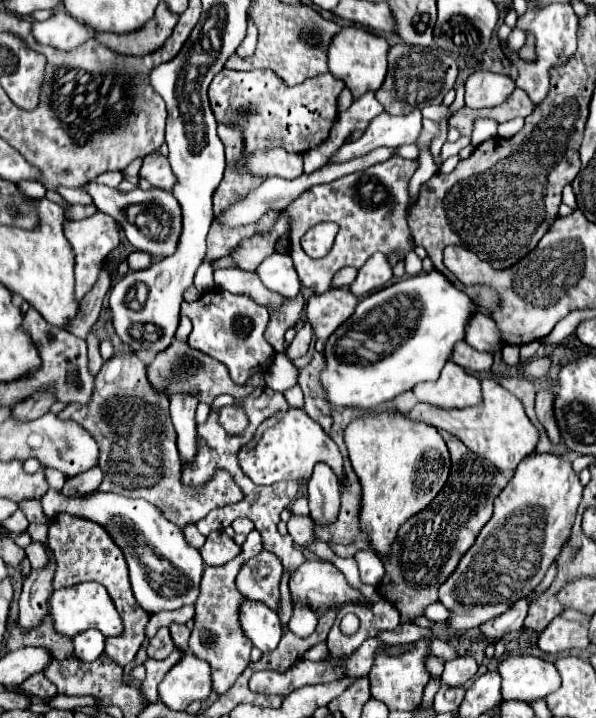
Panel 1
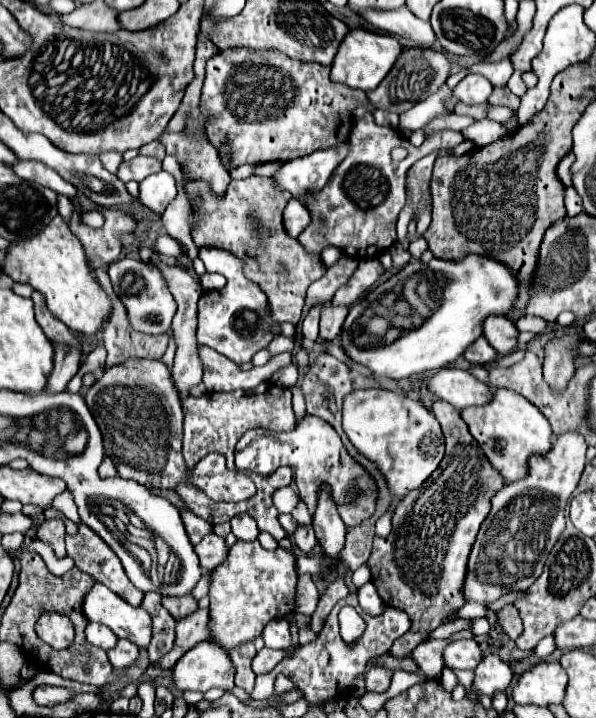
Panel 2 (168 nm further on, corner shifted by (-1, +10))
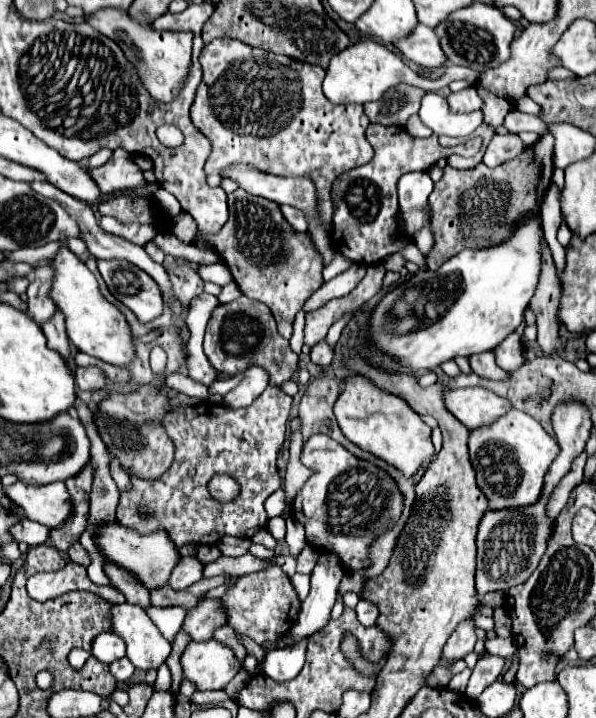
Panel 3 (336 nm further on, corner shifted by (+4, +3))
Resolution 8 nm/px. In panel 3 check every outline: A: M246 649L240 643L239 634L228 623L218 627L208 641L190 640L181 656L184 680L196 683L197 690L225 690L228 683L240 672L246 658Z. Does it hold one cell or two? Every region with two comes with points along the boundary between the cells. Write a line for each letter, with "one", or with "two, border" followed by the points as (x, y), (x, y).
A: two, border (213, 638), (217, 638), (228, 646), (241, 662)

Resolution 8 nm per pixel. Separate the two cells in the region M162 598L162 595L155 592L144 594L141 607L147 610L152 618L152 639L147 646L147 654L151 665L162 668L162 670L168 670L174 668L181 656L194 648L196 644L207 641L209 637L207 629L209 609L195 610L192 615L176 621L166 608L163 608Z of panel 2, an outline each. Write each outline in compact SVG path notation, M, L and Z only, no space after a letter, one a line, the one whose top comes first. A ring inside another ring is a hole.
M150 592L144 594L141 607L150 613L152 618L152 639L147 646L150 661L156 661L172 649L175 641L177 621L163 608L162 595Z
M198 609L192 615L177 620L175 627L175 641L171 650L156 661L151 661L152 666L168 670L174 668L176 662L188 650L196 644L207 641L209 637L207 624L209 620L209 609Z

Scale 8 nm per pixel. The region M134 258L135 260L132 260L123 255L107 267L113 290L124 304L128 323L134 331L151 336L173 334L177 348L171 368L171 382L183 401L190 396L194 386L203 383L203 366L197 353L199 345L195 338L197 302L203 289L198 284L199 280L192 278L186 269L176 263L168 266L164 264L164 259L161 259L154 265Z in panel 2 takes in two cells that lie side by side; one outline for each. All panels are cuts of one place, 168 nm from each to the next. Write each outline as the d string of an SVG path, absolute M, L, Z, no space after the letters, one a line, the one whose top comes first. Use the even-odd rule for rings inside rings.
M123 255L107 267L113 290L125 306L128 323L134 331L141 334L156 336L171 333L177 303L168 289L165 276L157 265L134 258L132 260Z
M164 259L157 262L157 267L160 268L162 274L165 276L168 284L168 289L177 303L177 310L171 324L171 333L176 343L176 353L174 358L174 365L171 368L171 382L178 391L181 401L190 396L190 391L194 386L203 383L203 366L197 353L198 343L196 341L197 329L197 302L203 294L199 280L192 278L190 273L183 269L180 265L173 263L173 266L164 264Z

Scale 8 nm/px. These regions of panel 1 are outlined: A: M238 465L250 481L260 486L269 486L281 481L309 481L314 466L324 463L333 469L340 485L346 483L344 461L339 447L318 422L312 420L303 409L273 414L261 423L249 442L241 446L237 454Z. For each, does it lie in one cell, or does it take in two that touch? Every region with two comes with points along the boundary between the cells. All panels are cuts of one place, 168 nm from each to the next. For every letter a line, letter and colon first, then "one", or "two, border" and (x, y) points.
A: one

